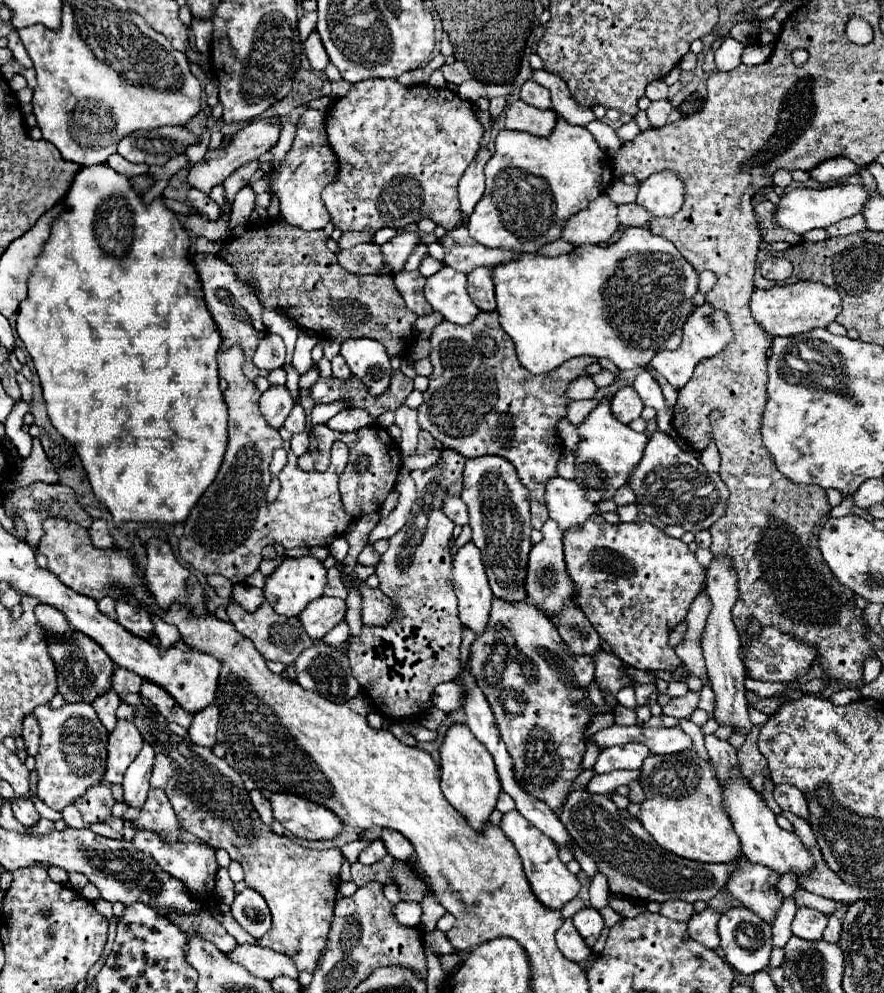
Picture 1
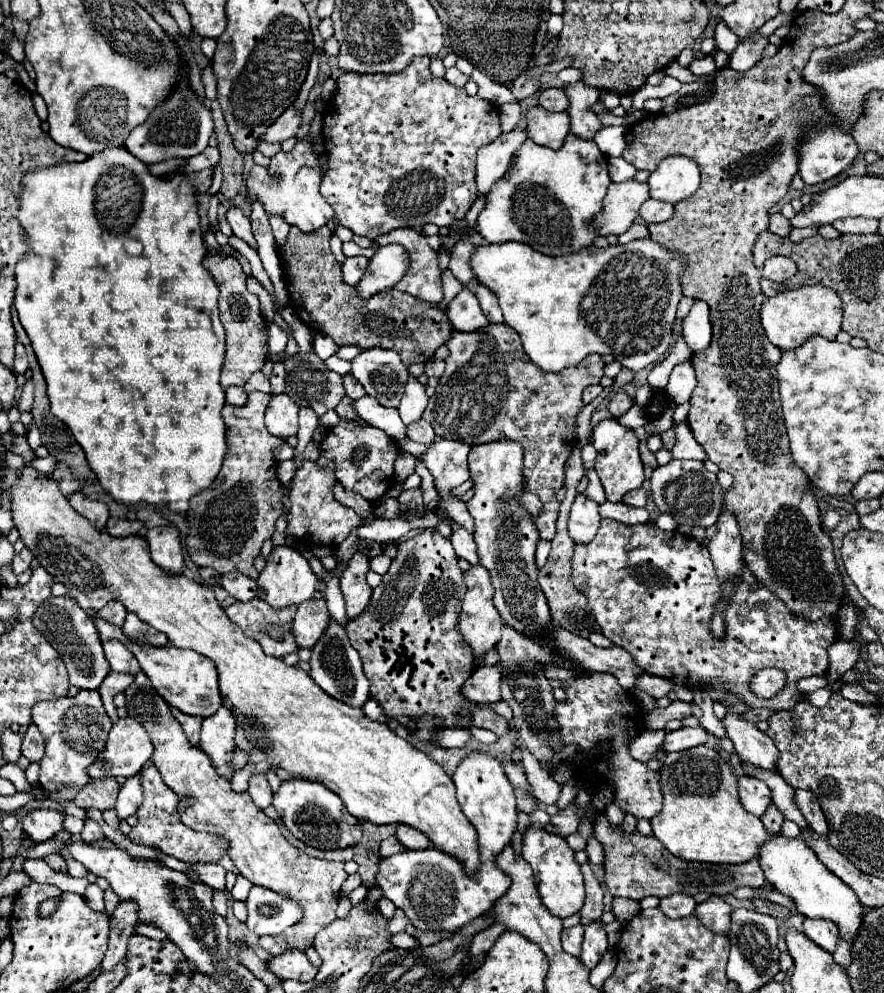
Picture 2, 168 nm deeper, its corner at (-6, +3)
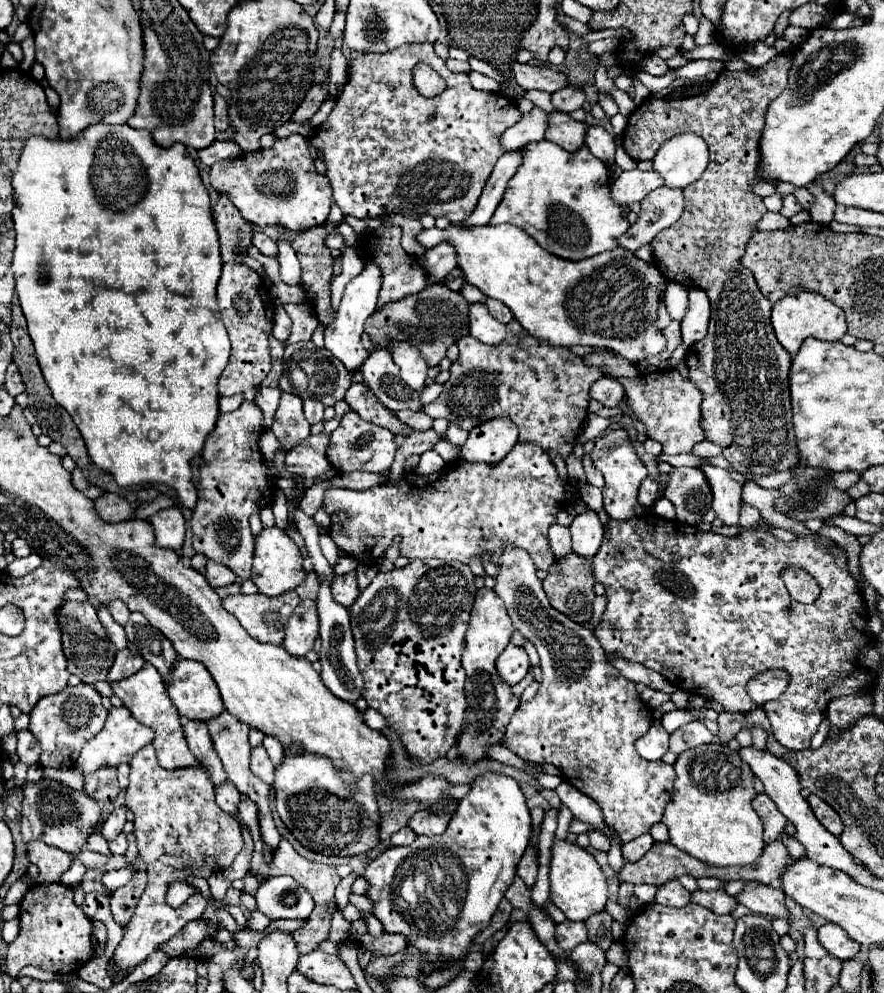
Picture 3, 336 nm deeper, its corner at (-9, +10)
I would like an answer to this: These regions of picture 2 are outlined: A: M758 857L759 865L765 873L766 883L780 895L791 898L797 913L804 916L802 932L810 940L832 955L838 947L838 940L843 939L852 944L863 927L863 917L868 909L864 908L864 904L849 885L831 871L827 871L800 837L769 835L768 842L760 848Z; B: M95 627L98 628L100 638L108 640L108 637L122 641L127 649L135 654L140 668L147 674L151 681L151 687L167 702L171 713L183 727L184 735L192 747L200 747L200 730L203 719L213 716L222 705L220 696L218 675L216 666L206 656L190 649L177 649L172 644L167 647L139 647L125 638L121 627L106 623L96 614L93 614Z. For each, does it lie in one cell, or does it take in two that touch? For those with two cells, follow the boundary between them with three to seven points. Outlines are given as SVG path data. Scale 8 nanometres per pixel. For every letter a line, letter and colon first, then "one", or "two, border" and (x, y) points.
A: two, border (805, 918), (828, 919), (835, 926), (840, 938)
B: two, border (170, 707), (175, 707), (189, 715), (197, 715), (202, 719)

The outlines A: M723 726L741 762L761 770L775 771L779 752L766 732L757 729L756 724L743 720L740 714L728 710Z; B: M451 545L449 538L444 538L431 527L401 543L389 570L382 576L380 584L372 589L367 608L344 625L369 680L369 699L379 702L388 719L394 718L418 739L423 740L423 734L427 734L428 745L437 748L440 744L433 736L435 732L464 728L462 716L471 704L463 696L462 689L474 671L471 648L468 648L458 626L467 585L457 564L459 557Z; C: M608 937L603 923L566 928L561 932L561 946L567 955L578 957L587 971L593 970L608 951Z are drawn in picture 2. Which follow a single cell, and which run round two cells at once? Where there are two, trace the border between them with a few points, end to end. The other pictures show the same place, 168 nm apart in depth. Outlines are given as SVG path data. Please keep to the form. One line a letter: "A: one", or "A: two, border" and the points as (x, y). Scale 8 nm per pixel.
A: one
B: one
C: two, border (585, 926), (582, 942), (578, 957)

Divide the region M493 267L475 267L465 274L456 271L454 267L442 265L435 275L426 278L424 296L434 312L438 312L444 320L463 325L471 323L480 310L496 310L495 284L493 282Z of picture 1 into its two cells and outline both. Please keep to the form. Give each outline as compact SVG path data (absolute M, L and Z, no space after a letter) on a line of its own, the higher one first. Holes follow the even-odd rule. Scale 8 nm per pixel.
M449 265L426 278L424 296L434 312L458 325L471 323L480 311L469 295L467 275Z
M475 267L467 273L468 292L480 310L496 310L495 284L493 282L493 267Z

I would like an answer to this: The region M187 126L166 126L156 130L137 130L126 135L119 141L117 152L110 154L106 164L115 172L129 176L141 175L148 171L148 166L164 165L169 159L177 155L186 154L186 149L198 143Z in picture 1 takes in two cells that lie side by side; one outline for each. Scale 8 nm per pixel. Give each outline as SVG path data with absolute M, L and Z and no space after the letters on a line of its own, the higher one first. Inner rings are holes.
M166 126L156 130L137 130L119 141L117 152L136 164L164 165L186 149L198 143L187 126Z
M118 152L110 154L106 164L108 164L108 167L113 169L115 172L129 176L129 178L131 176L144 174L148 171L147 164L131 163L131 161L127 161L127 159L124 159L121 155L119 155Z

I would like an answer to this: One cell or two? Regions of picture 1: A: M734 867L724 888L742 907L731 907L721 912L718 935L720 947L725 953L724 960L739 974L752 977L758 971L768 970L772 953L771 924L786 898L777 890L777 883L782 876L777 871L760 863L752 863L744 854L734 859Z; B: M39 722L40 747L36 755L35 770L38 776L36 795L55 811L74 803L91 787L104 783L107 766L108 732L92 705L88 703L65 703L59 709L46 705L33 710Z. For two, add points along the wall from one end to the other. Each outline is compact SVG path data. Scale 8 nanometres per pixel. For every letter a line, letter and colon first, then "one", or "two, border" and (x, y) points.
A: two, border (742, 907), (745, 906), (752, 910), (770, 926)
B: one

